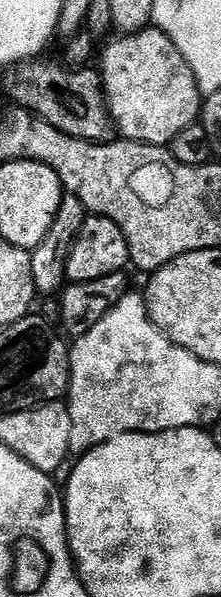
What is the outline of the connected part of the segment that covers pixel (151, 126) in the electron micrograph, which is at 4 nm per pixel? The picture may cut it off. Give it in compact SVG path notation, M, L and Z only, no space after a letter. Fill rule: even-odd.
M149 27L139 29L136 33L120 35L103 49L98 57L98 72L104 82L104 95L108 103L108 114L112 116L115 132L123 140L137 141L139 145L171 146L172 141L186 127L197 124L202 94L194 79L194 71L190 71L190 63L174 47L174 43L161 29Z

